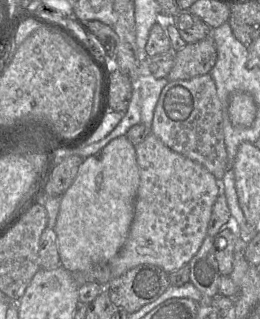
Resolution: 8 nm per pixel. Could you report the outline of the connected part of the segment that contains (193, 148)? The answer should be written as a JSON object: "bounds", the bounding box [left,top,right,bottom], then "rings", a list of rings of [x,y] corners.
{"bounds":[151,73,227,180],"rings":[[[209,73],[188,80],[169,81],[165,85],[154,110],[151,132],[171,150],[200,163],[217,180],[223,179],[227,171],[227,151],[222,104]]]}

